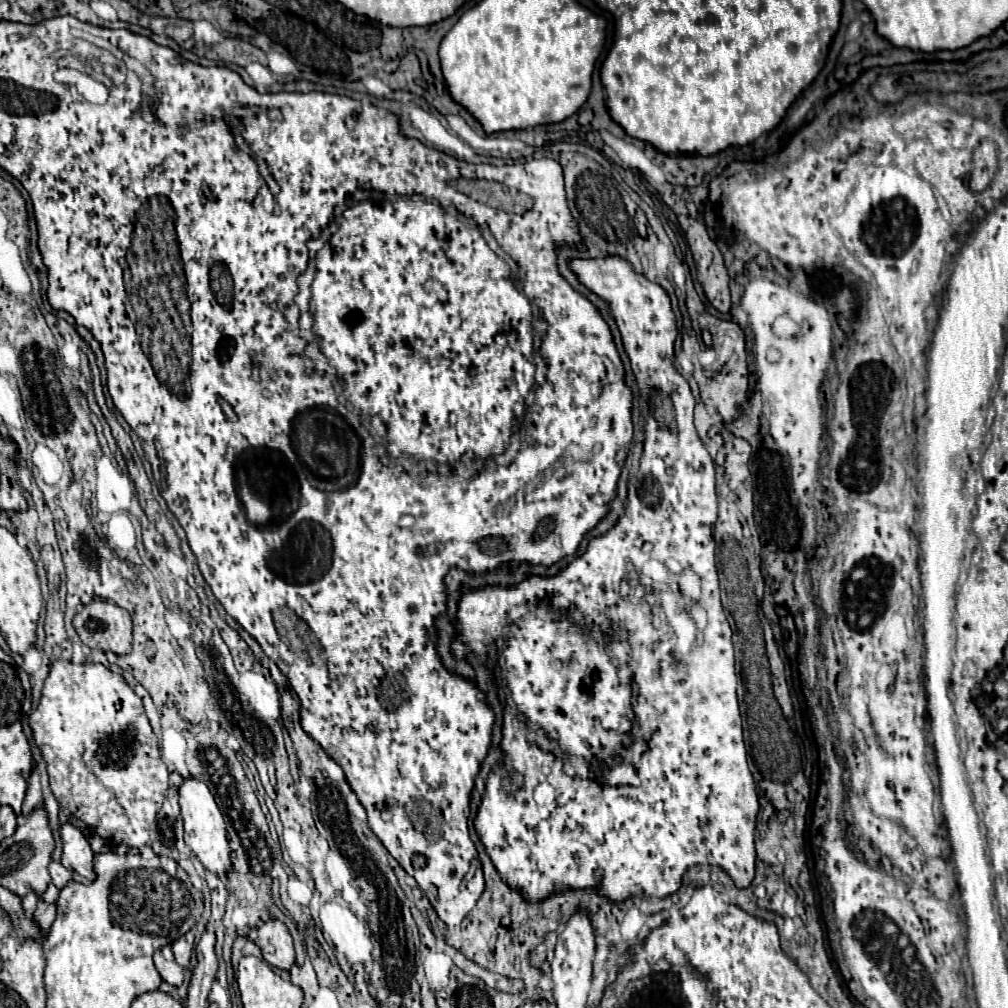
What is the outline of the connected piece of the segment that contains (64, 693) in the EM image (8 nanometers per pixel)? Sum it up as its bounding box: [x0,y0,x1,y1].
[29,661,167,851]

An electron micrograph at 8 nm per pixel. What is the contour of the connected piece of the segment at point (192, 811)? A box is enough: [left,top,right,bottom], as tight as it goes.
[179,777,229,873]

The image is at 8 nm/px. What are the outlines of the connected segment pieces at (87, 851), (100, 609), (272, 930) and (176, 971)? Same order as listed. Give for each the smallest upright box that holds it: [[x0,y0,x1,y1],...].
[[59,823,95,881],[73,599,131,655],[257,919,295,969],[153,945,185,987]]

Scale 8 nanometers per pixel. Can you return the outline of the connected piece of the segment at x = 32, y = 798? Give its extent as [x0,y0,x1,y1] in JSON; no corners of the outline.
[23,771,43,817]

